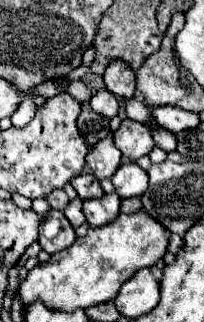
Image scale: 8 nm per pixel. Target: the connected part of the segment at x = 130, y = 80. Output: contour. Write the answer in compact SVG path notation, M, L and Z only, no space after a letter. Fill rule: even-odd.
M114 60L106 72L104 72L104 82L106 88L120 96L120 98L132 98L134 90L136 90L136 76L130 70L130 66L126 66L126 62L122 60Z

